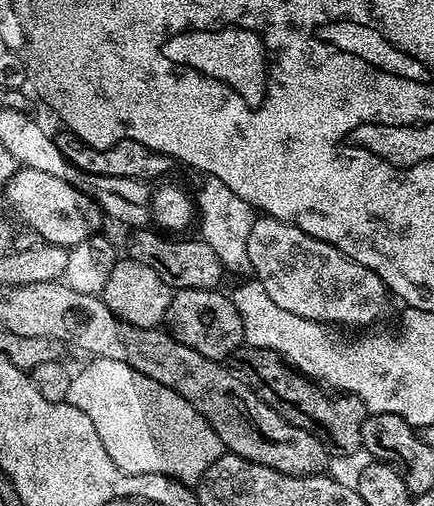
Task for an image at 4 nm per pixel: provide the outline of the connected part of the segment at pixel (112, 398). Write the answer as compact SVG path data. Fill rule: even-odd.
M92 358L81 370L76 370L71 379L71 388L67 391L70 405L79 407L83 415L95 423L95 431L99 431L99 439L103 439L103 447L107 447L107 455L111 455L111 463L128 473L147 475L158 473L173 477L177 481L196 483L219 459L223 446L219 435L210 427L209 421L187 399L183 399L175 391L163 387L163 383L155 383L155 379L147 379L147 375L139 375L127 363L118 363L115 359Z

